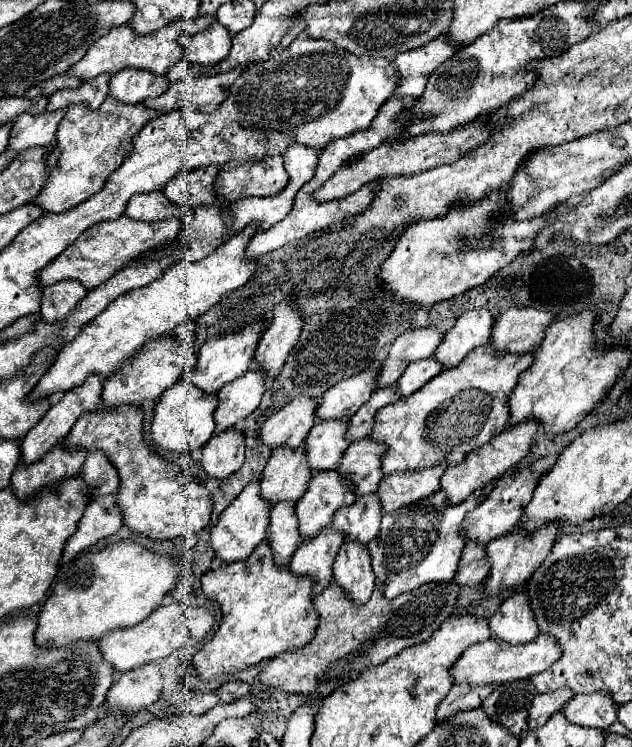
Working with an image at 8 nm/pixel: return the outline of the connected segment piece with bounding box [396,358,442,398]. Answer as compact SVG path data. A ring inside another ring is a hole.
M424 358L420 362L412 362L404 370L404 374L398 378L396 392L406 398L406 396L414 394L416 390L420 390L428 380L432 380L440 372L442 372L440 364L436 364L436 360L432 360L432 358Z

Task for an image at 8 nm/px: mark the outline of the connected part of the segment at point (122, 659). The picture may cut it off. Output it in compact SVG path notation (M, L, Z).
M166 604L156 608L148 618L144 618L140 624L132 628L124 628L120 632L110 632L98 642L98 648L102 652L104 662L108 662L116 674L140 668L144 664L156 664L168 658L174 650L182 646L194 646L206 638L214 624L214 616L208 608L190 606L190 604Z

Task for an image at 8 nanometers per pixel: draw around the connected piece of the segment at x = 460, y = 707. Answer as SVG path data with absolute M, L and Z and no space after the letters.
M452 686L450 692L446 694L446 698L436 708L436 722L440 724L442 720L448 720L456 712L468 712L468 710L480 708L482 700L492 690L494 690L492 686L484 686L484 688L460 688L460 686Z

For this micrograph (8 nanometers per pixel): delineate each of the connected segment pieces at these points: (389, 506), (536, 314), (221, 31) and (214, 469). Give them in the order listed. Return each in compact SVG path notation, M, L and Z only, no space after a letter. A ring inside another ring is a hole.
M430 468L428 472L404 472L400 476L388 476L378 486L378 496L382 504L382 514L392 514L398 508L416 504L428 496L432 496L440 488L442 468Z
M510 308L492 326L492 348L496 356L534 352L544 338L546 326L554 320L550 312L536 308Z
M212 22L206 30L198 34L182 32L178 36L178 42L184 50L184 60L200 66L212 66L224 60L224 56L228 56L232 46L228 30L218 22Z
M240 430L216 432L202 448L200 464L208 476L228 478L244 464L244 434Z

